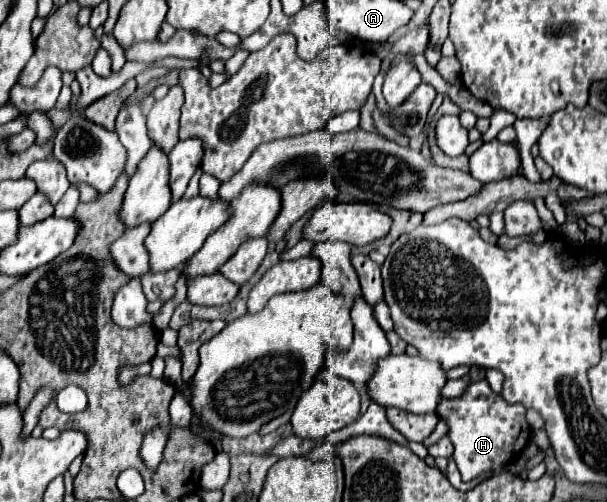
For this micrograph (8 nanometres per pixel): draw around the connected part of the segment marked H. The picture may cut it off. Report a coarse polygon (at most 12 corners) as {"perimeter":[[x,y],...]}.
{"perimeter":[[486,380],[438,414],[464,482],[518,458],[526,408]]}

